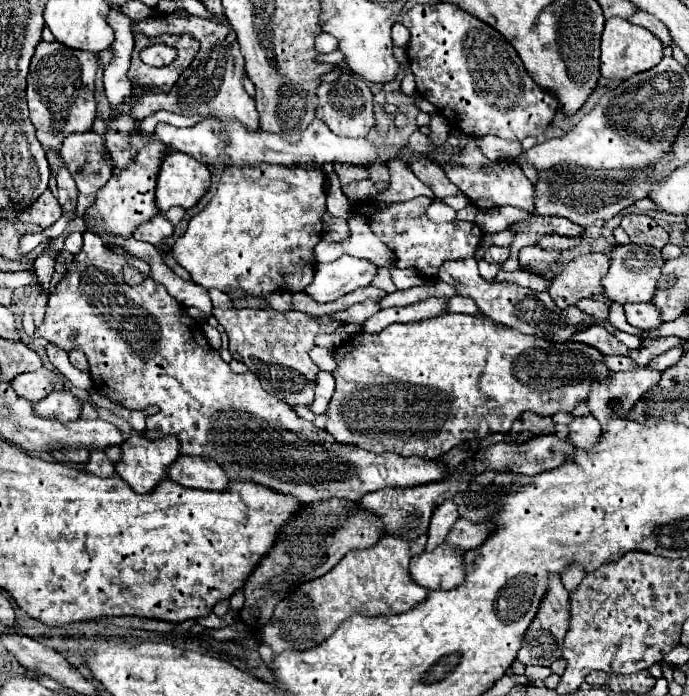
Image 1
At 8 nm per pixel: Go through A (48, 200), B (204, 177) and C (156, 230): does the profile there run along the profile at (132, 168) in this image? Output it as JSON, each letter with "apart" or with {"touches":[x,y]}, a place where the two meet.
{"A":"apart","B":{"touches":[156,180]},"C":{"touches":[144,222]}}

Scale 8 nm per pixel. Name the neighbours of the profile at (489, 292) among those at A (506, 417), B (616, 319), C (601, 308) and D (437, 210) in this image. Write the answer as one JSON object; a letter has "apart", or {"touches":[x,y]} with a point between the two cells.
{"A":{"touches":[508,326]},"B":{"touches":[611,324]},"C":{"touches":[589,314]},"D":"apart"}

